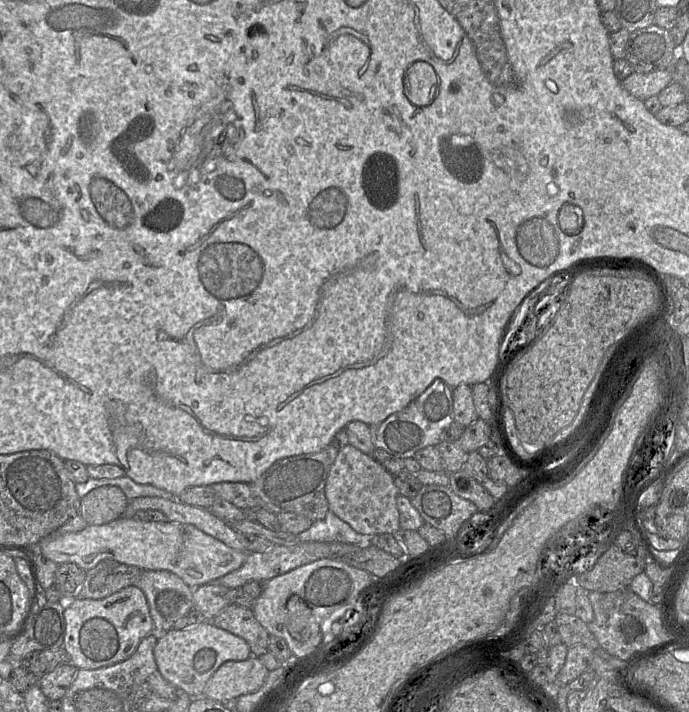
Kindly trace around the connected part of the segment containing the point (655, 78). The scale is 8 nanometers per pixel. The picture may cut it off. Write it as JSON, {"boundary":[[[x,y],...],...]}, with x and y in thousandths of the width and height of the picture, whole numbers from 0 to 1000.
{"boundary":[[[971,97],[951,98],[942,103],[916,103],[901,118],[920,136],[935,142],[954,135],[975,115]]]}

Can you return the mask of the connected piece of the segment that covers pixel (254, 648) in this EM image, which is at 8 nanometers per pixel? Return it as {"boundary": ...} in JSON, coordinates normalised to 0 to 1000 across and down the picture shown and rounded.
{"boundary":[[[332,848],[306,874],[313,881],[354,897],[363,909],[366,921],[376,923],[389,916],[392,890],[373,872],[366,855]]]}

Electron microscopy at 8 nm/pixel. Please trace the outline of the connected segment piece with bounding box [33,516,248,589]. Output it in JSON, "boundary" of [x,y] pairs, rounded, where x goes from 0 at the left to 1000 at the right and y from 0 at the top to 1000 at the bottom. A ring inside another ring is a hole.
{"boundary":[[[189,725],[149,737],[128,737],[116,747],[94,749],[77,757],[70,753],[48,768],[51,777],[60,777],[83,794],[107,791],[122,802],[148,788],[197,795],[205,801],[245,802],[280,827],[344,801],[354,792],[360,778],[331,768],[277,736],[208,733]]]}

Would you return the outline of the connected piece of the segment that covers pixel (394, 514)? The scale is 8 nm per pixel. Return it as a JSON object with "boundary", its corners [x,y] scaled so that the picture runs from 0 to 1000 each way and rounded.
{"boundary":[[[504,624],[492,632],[473,674],[472,695],[480,716],[515,747],[530,756],[572,750],[581,743],[575,699],[579,695],[567,667],[541,639]]]}

